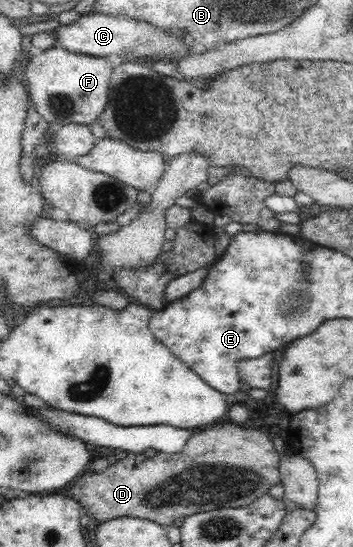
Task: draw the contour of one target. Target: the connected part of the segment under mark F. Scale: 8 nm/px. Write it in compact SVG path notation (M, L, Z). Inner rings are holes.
M54 46L50 49L34 52L34 56L28 62L26 68L26 78L30 86L30 93L36 106L36 111L44 117L49 127L46 133L52 135L58 132L63 126L70 123L91 126L101 117L101 113L106 108L109 97L109 82L114 69L115 62L111 58L98 58L84 55L82 53L72 53L62 46Z

